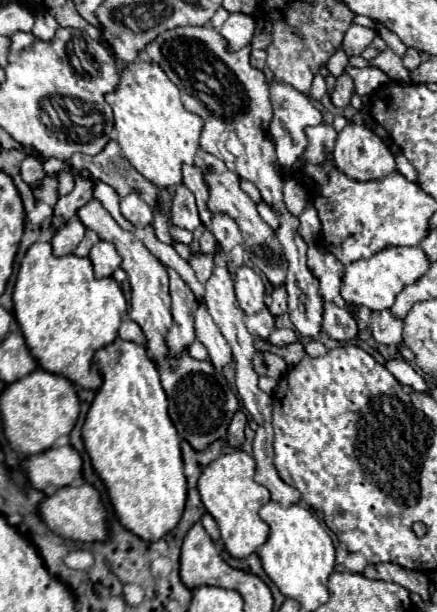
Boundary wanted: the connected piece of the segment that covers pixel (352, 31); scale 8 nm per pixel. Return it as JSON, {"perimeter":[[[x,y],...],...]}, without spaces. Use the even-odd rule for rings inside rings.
{"perimeter":[[[352,24],[346,34],[344,34],[344,42],[342,42],[342,50],[348,54],[348,56],[358,56],[364,52],[366,46],[370,46],[372,38],[376,36],[374,30],[368,30],[364,26],[358,26],[358,24]]]}

